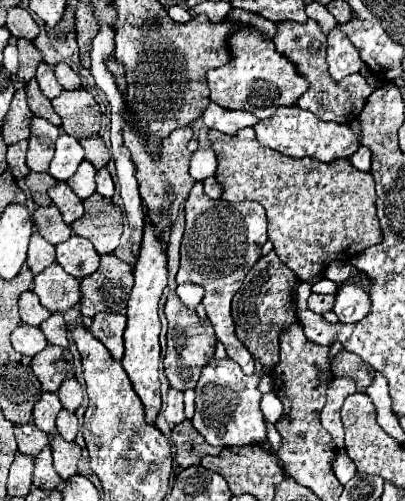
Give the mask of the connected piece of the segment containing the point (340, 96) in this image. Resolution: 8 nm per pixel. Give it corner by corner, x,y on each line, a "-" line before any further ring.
293,20
291,22
277,22
273,42
275,42
277,50
281,50
281,54
285,54
287,58
293,58
293,62
297,62
297,68
305,74
305,78
309,78
311,86
299,98
297,106
313,112
319,118
327,110
331,110
331,122
337,122
337,124
349,124
361,114
365,100
369,98
373,88
365,82
365,78
361,74
347,76
341,82
335,82
331,78
329,68
327,68
327,60
325,60
327,58
327,38
321,34
321,28
317,26
317,22
313,22
313,20
307,20
305,24
299,24

